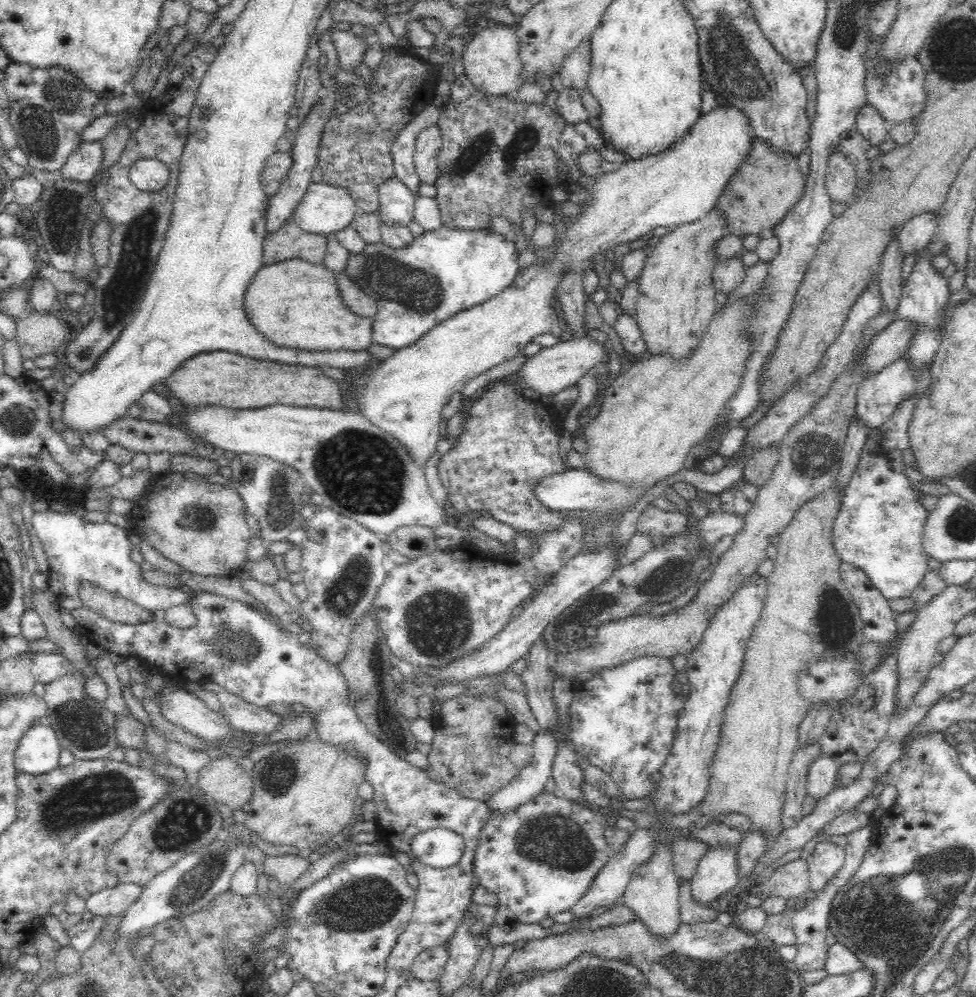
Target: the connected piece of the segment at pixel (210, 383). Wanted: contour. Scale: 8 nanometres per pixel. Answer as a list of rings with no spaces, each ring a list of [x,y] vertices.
[[[226,351],[208,352],[184,361],[172,374],[165,379],[170,392],[188,406],[204,406],[216,404],[224,408],[262,408],[273,404],[295,407],[316,407],[329,409],[346,408],[344,390],[338,382],[328,377],[320,368],[302,365],[289,365],[269,360],[253,359],[248,356]]]

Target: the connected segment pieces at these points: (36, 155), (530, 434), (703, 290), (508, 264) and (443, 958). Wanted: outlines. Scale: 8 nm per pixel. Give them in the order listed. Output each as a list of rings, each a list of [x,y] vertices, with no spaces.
[[[10,62],[2,82],[9,97],[10,125],[17,135],[17,145],[29,158],[32,168],[57,174],[65,161],[80,148],[82,132],[93,120],[106,113],[105,99],[97,96],[84,82],[64,68],[33,68]]]
[[[502,378],[486,386],[478,400],[469,403],[468,415],[464,417],[463,431],[456,437],[456,442],[449,452],[443,454],[437,470],[439,478],[446,487],[449,506],[456,512],[469,514],[472,510],[487,511],[492,518],[509,524],[527,536],[562,528],[566,519],[564,511],[550,510],[538,501],[534,495],[534,484],[542,482],[546,476],[565,470],[562,457],[557,452],[564,412],[548,403],[524,397],[514,386],[512,378]]]
[[[714,207],[700,220],[675,226],[649,249],[644,270],[637,278],[639,294],[635,316],[649,349],[644,358],[664,354],[685,359],[704,338],[717,309],[712,270],[718,262],[714,246],[727,234],[724,220],[725,216]]]
[[[442,226],[415,236],[407,247],[401,249],[386,246],[382,241],[365,243],[359,253],[349,254],[343,273],[376,301],[377,311],[372,317],[373,343],[400,350],[416,343],[431,328],[457,312],[498,296],[519,273],[517,259],[514,241],[490,228],[464,230]]]
[[[448,942],[423,950],[412,963],[411,978],[418,980],[438,979],[443,973],[448,957]]]

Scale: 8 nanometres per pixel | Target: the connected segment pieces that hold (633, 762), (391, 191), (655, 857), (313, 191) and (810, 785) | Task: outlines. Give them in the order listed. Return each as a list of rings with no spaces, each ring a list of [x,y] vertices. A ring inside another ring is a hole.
[[[641,656],[617,667],[602,669],[588,681],[576,680],[573,684],[574,697],[568,710],[570,740],[578,754],[616,781],[623,800],[643,798],[650,794],[656,784],[651,775],[660,772],[672,748],[677,720],[680,717],[679,712],[674,709],[675,693],[672,691],[676,674],[669,657]]]
[[[394,175],[379,186],[379,201],[376,214],[379,223],[407,226],[413,221],[415,195]]]
[[[660,841],[651,858],[632,873],[621,903],[632,909],[636,919],[644,923],[650,929],[650,933],[660,941],[669,939],[669,936],[673,935],[678,925],[682,923],[679,919],[679,906],[682,903],[681,886],[674,872],[672,848],[668,847],[664,841]]]
[[[311,182],[291,221],[306,232],[330,236],[350,226],[356,212],[355,201],[346,189]]]
[[[826,754],[814,759],[808,769],[807,794],[818,800],[840,787],[836,781],[838,769],[838,763]]]

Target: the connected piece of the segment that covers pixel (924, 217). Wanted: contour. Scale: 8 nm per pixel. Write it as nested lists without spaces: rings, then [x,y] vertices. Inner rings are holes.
[[[926,212],[907,220],[897,234],[904,258],[925,248],[935,235],[936,229],[937,216],[934,213]]]

